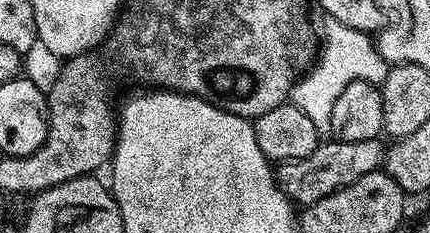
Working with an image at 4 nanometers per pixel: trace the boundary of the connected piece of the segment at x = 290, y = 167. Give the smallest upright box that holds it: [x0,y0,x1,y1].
[277,138,385,208]

